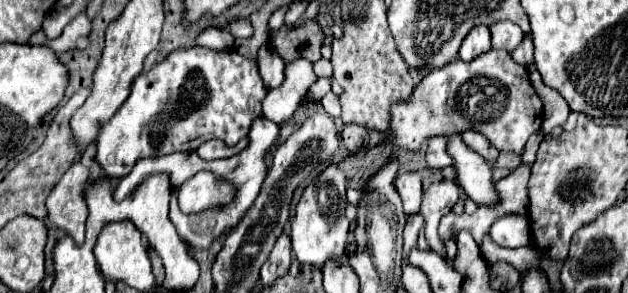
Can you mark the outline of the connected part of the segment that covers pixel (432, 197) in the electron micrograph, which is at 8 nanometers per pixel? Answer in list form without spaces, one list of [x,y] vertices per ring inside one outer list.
[[[447,179],[431,183],[429,189],[423,193],[421,213],[425,217],[425,237],[431,245],[431,249],[443,257],[445,257],[445,249],[443,249],[443,241],[439,239],[437,227],[439,227],[441,217],[451,211],[451,207],[455,205],[457,199],[459,199],[459,185],[455,181],[447,181]]]

